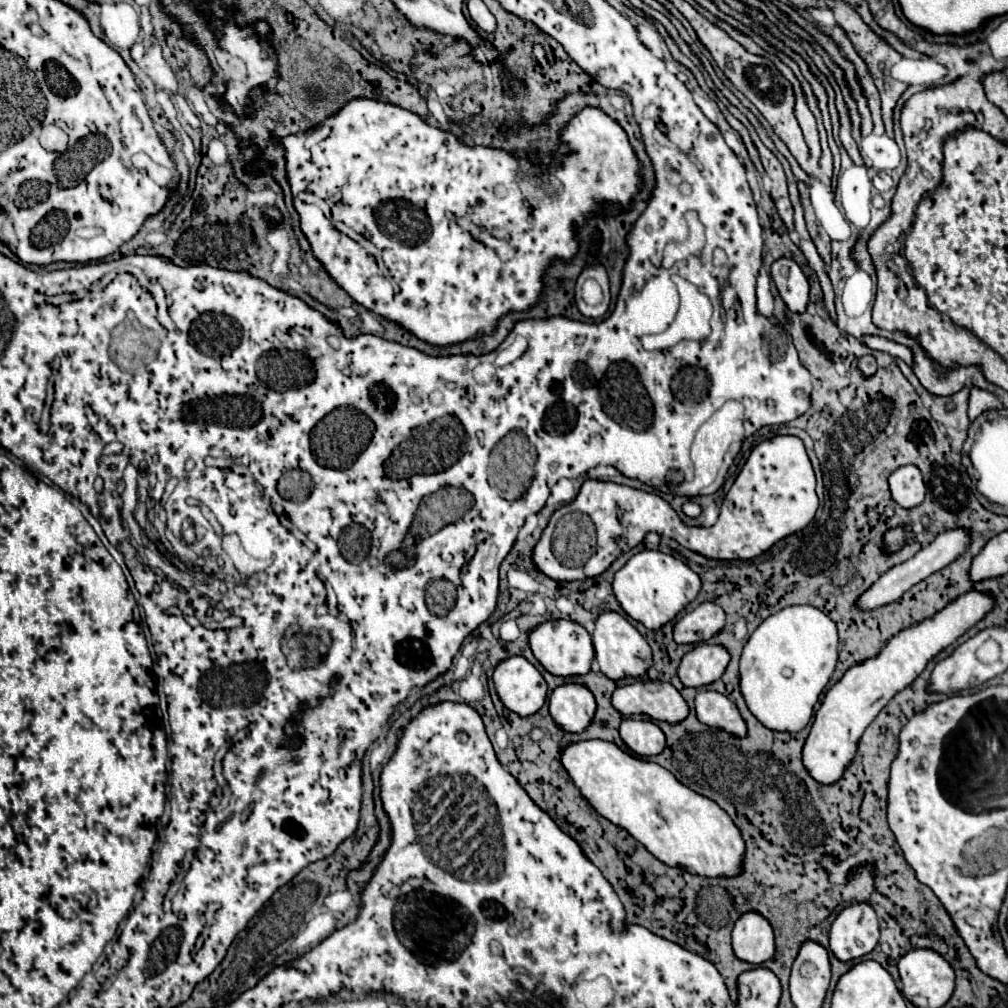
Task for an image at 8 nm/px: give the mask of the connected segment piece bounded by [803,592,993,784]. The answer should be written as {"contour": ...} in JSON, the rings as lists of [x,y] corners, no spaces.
{"contour":[[[981,592],[963,594],[961,598],[949,602],[949,606],[945,606],[937,618],[929,618],[929,622],[921,622],[921,626],[901,630],[901,634],[887,642],[877,658],[849,668],[845,676],[827,690],[819,710],[815,712],[811,732],[805,740],[803,766],[811,778],[819,784],[835,784],[855,758],[857,744],[865,728],[883,710],[883,706],[897,692],[909,686],[923,672],[929,660],[933,660],[943,648],[963,636],[971,626],[975,626],[989,612],[989,606],[993,606],[993,602],[989,602],[989,598],[985,598]]]}

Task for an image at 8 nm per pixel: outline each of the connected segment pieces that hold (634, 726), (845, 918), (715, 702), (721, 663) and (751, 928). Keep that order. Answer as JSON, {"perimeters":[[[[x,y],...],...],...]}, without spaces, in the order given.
{"perimeters":[[[[627,718],[621,724],[621,740],[639,756],[655,756],[665,748],[665,734],[651,720]]],[[[855,902],[843,908],[831,926],[831,950],[841,962],[869,954],[879,940],[879,920],[871,904]]],[[[701,692],[695,698],[697,718],[713,728],[721,728],[731,736],[747,736],[747,726],[737,710],[737,706],[719,692]]],[[[699,644],[681,658],[677,674],[683,686],[707,686],[723,676],[729,664],[729,652],[723,646]]],[[[745,912],[733,926],[733,952],[737,958],[761,964],[775,954],[773,928],[759,912]]]]}

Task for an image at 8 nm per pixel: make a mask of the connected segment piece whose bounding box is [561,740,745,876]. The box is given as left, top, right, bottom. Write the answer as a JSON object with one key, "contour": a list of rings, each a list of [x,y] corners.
{"contour":[[[583,740],[583,742],[567,746],[563,750],[561,762],[563,762],[565,770],[569,770],[575,786],[591,802],[591,806],[603,818],[607,818],[615,826],[621,826],[623,830],[627,830],[663,864],[679,866],[691,874],[701,874],[701,876],[737,874],[737,870],[741,870],[745,842],[743,842],[737,826],[733,826],[733,820],[713,800],[683,786],[663,766],[635,758],[635,756],[623,752],[613,742],[601,742],[601,740]]]}

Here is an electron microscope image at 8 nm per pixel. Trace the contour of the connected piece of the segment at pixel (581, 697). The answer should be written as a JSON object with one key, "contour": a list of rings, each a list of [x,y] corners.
{"contour":[[[581,684],[559,686],[549,698],[549,714],[561,730],[581,734],[595,716],[595,698]]]}

